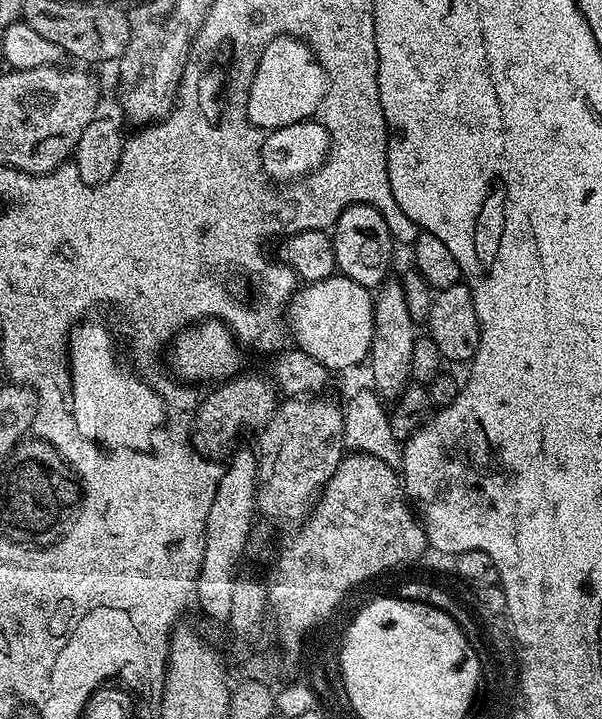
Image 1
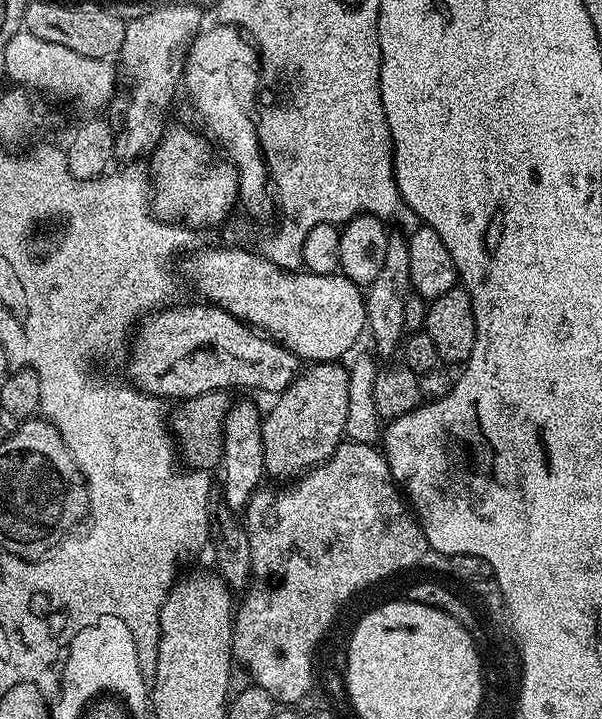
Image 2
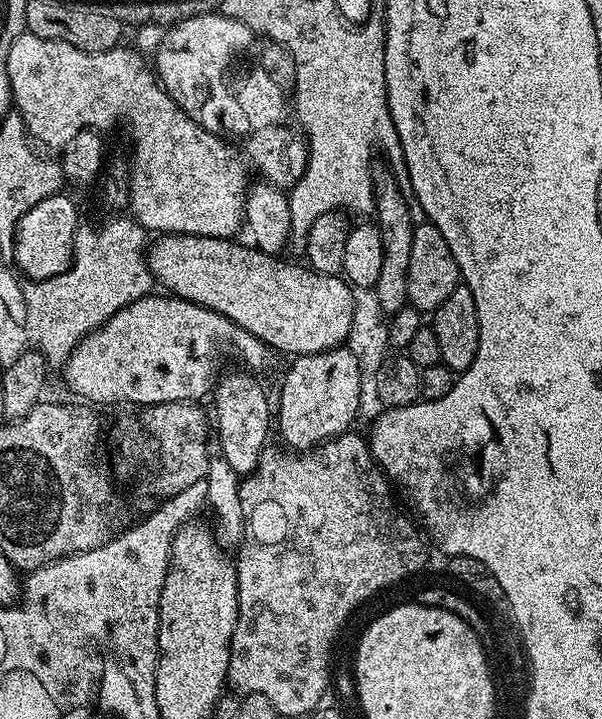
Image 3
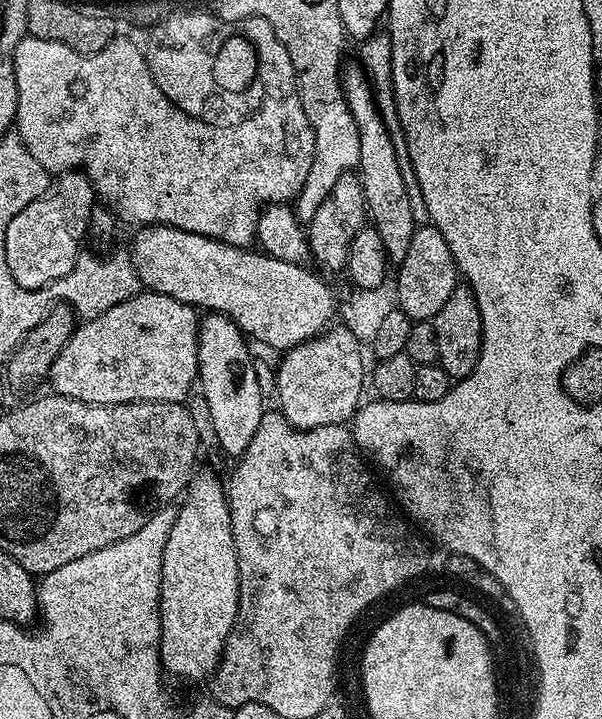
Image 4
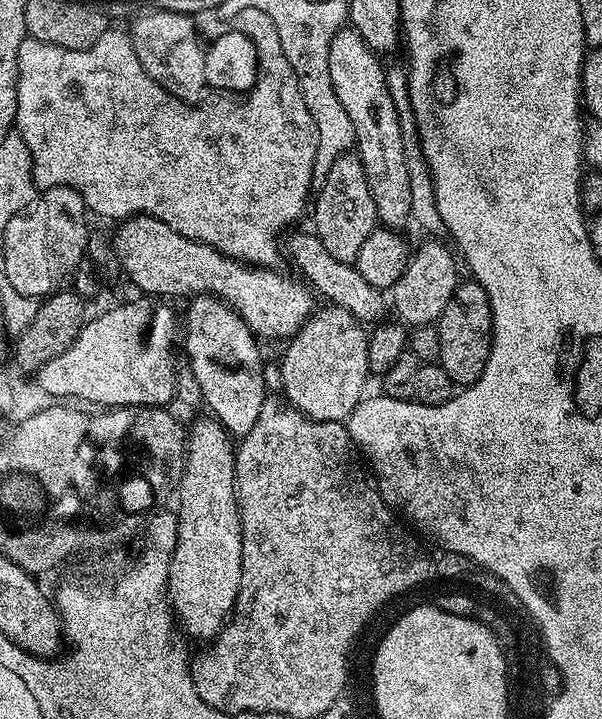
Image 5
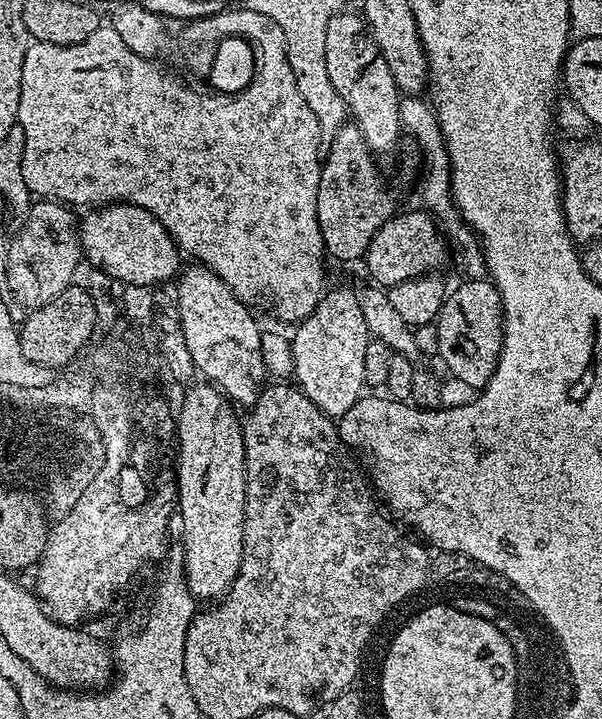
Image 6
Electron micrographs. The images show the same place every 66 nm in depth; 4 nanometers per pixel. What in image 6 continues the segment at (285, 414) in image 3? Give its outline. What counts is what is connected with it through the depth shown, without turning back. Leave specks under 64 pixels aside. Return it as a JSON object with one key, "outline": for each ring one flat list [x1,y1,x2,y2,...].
{"outline":[[329,287,314,306,312,313,295,325,296,333,290,336,293,352,293,368,295,387,318,406,327,416,338,418,358,402,365,391,364,375,366,374,366,346,370,339,366,318,362,318,362,306,359,295,348,288]]}

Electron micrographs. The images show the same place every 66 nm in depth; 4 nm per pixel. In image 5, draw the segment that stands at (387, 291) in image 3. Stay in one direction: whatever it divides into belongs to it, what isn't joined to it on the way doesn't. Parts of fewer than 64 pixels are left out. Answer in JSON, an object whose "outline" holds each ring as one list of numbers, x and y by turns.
{"outline":[[351,26,341,28,330,42,330,82,334,86,334,94,338,94,338,102,342,102,342,110,346,110,350,117,350,126,354,130,354,152,360,157,362,170,366,174,366,186,376,207,377,221,383,227,404,230,412,216,412,176,408,173,408,152,404,149,404,128,400,125,400,112,388,89,388,80,384,77,380,60,381,57,372,51,371,46]]}

